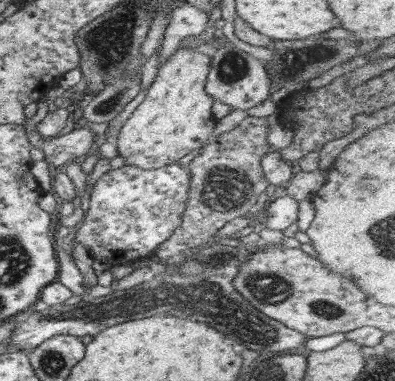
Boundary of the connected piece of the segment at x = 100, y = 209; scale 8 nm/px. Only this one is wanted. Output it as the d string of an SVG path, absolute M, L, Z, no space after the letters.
M178 162L151 170L142 170L140 168L128 165L123 165L117 170L109 170L108 172L100 176L100 178L98 178L92 185L88 200L83 207L83 217L69 233L71 247L73 248L72 240L75 239L76 241L80 242L80 244L82 244L84 248L86 248L87 252L94 260L107 262L110 265L114 266L118 264L126 265L128 263L133 263L149 258L150 255L154 254L156 247L160 246L160 244L168 240L169 236L172 234L172 231L181 223L181 216L186 208L186 202L188 200L189 182L190 172L188 172L186 167L184 168L178 166Z

